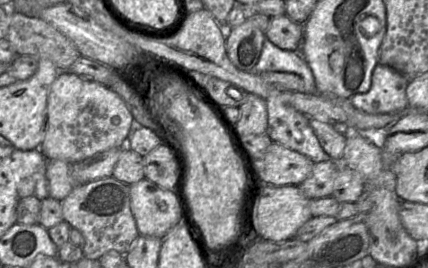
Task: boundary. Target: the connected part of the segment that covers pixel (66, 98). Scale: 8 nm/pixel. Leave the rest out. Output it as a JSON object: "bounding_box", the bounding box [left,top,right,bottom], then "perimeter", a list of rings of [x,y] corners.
{"bounding_box":[39,71,135,164],"perimeter":[[[60,71],[52,83],[47,99],[45,136],[39,147],[47,160],[62,160],[75,164],[97,153],[123,148],[135,128],[133,116],[123,99],[108,86],[87,80],[70,71]]]}

